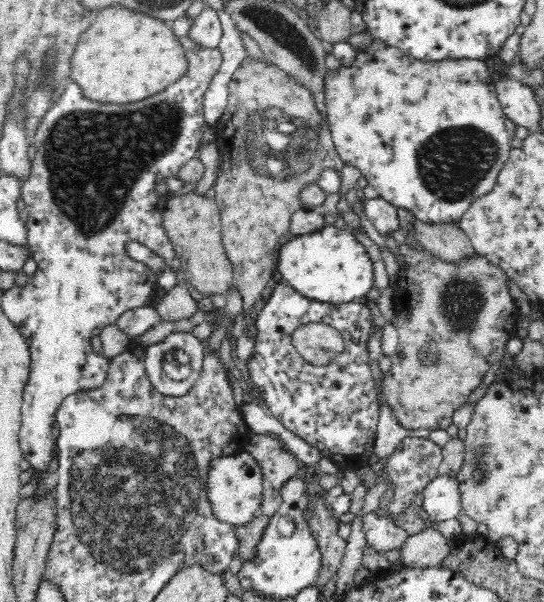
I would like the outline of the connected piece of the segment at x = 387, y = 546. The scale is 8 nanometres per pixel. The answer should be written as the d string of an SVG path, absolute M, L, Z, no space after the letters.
M378 511L367 513L362 518L362 531L366 535L366 545L379 553L401 549L408 533L394 523L393 518L379 514Z

